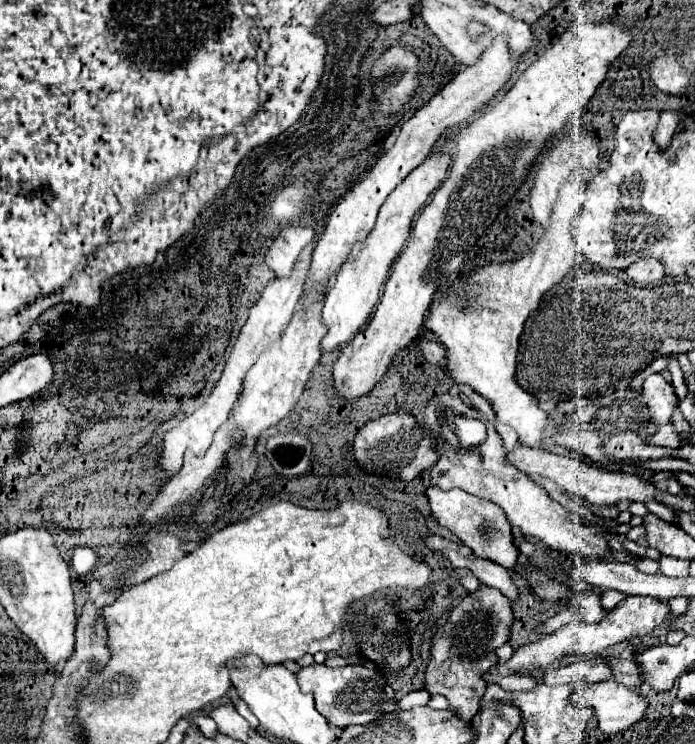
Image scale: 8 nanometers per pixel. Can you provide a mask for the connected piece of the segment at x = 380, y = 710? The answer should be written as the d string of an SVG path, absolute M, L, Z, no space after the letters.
M311 665L305 667L297 673L297 681L305 691L311 691L317 699L317 709L319 713L335 727L349 727L349 725L367 725L379 715L395 713L397 699L395 691L387 683L387 679L375 669L367 665L349 665L349 667L339 667L331 669L327 665Z

